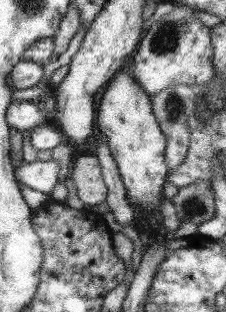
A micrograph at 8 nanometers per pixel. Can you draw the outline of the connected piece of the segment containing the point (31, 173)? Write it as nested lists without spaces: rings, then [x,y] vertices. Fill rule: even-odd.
[[[53,159],[49,162],[41,162],[38,160],[33,163],[24,163],[16,168],[16,179],[20,180],[25,187],[42,191],[48,195],[47,201],[54,201],[51,197],[53,189],[59,182],[59,164]]]

